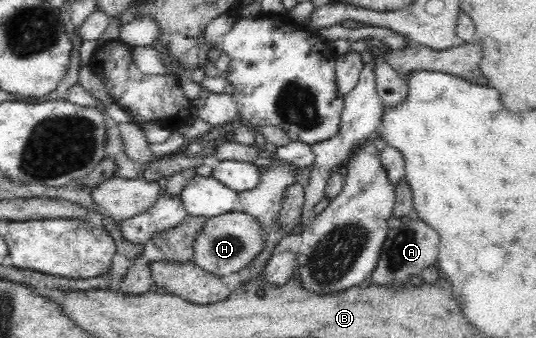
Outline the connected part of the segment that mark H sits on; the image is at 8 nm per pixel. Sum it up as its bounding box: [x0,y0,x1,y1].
[193,209,271,278]

